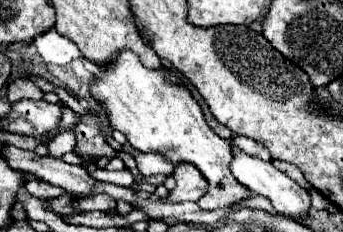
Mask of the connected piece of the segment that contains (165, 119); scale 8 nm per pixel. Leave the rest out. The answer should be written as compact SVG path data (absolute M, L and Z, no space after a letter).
M121 49L113 61L101 67L101 71L103 75L95 77L91 83L91 93L95 101L103 105L109 125L115 131L121 131L137 151L157 151L175 165L189 161L199 167L209 181L209 191L199 201L201 209L215 211L251 197L251 191L231 175L231 143L211 131L199 103L171 71L147 69L129 49Z

